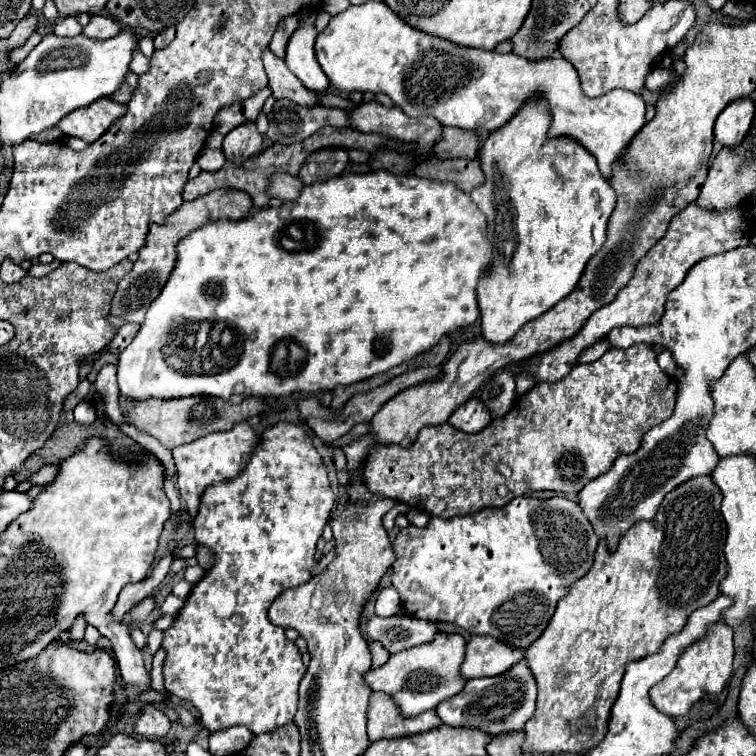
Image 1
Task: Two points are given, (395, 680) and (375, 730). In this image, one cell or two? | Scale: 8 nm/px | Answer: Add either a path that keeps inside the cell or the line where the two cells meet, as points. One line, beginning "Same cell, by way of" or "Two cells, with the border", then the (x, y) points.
Two cells, with the border (373, 692), (389, 695), (389, 698), (398, 706), (400, 713), (407, 718), (417, 717), (420, 713), (425, 713), (432, 709), (435, 710)

